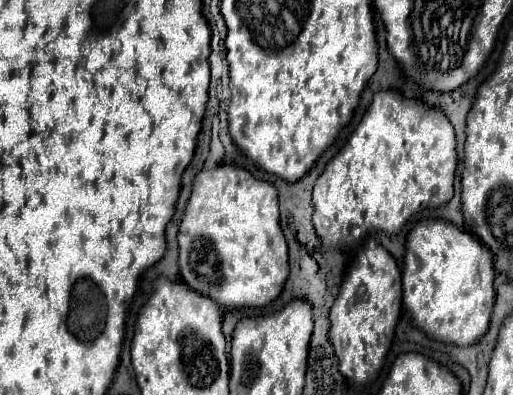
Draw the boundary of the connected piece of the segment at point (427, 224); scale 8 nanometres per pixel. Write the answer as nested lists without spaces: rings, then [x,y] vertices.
[[[439,219],[421,221],[407,237],[403,265],[403,305],[415,327],[435,341],[469,347],[489,329],[495,303],[491,251],[467,231]]]

